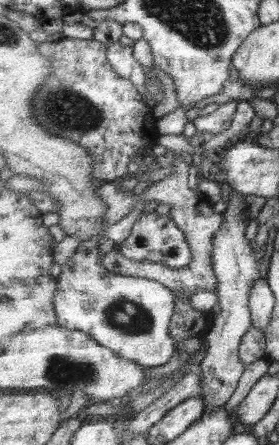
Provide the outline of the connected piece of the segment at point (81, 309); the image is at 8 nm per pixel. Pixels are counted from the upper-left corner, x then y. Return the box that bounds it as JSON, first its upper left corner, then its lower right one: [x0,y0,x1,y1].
[54,240,177,367]

